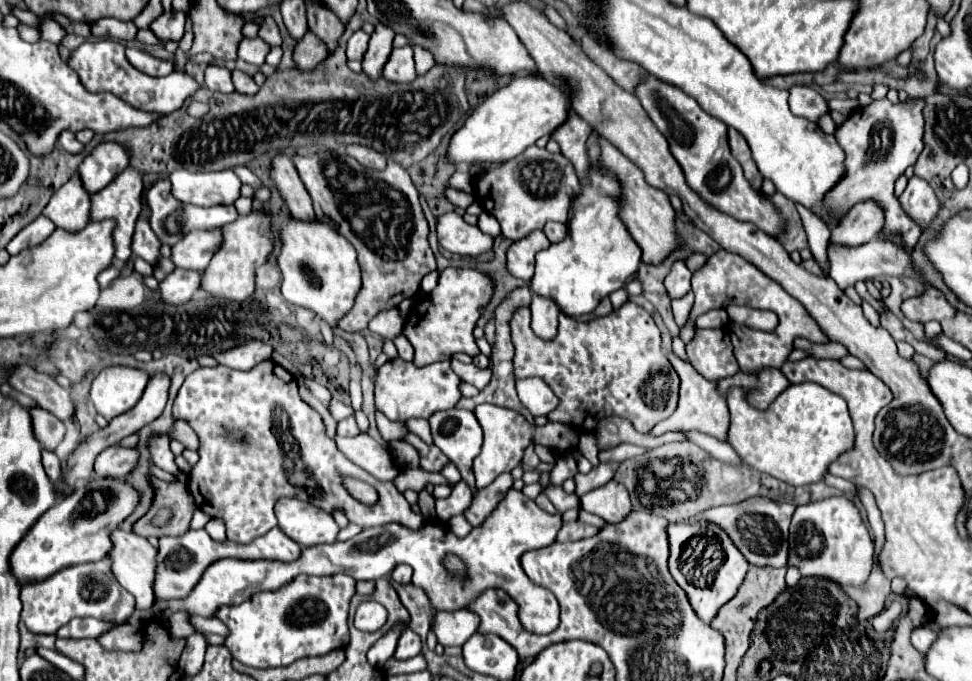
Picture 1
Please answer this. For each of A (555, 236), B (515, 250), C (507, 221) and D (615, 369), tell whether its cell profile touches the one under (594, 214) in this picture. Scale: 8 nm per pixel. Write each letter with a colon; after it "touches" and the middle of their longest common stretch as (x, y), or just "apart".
A: touches (564, 237)
B: touches (534, 261)
C: touches (571, 204)
D: touches (568, 315)

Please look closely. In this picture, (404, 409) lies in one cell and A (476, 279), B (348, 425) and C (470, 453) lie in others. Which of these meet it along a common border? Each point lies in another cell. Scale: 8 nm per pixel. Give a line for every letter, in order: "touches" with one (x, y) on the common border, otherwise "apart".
A: touches (430, 363)
B: apart
C: touches (440, 410)

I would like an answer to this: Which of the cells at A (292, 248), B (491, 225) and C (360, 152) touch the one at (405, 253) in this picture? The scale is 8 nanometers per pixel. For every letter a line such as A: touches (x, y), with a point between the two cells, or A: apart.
A: touches (357, 261)
B: apart
C: touches (365, 166)

